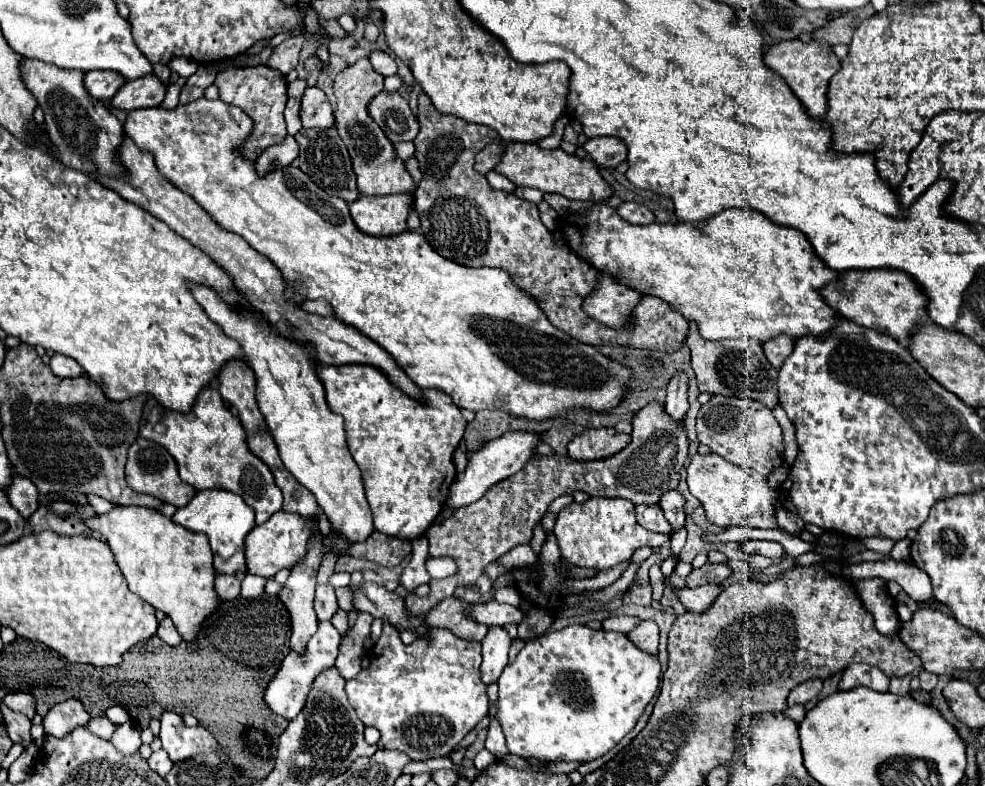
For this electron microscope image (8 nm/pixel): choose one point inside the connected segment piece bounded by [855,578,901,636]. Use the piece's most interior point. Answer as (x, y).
(876, 598)

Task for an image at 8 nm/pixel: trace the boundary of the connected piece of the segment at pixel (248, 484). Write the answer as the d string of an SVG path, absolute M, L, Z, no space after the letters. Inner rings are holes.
M209 384L203 388L189 412L167 410L155 398L149 398L143 406L139 436L161 444L175 458L181 478L195 490L223 488L239 494L255 510L257 524L263 524L271 518L271 514L281 510L283 496L271 470L249 452L239 418L233 418L233 414L225 408L215 386Z

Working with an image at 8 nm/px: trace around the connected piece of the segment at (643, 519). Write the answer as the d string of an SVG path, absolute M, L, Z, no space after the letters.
M639 504L635 510L637 510L637 520L643 528L661 534L671 534L671 526L667 526L667 520L659 504Z

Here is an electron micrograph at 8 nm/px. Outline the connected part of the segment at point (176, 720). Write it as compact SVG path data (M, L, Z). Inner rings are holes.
M163 712L159 740L171 762L185 762L199 754L219 754L221 750L209 730L205 730L203 726L189 728L183 724L181 716L173 712Z

